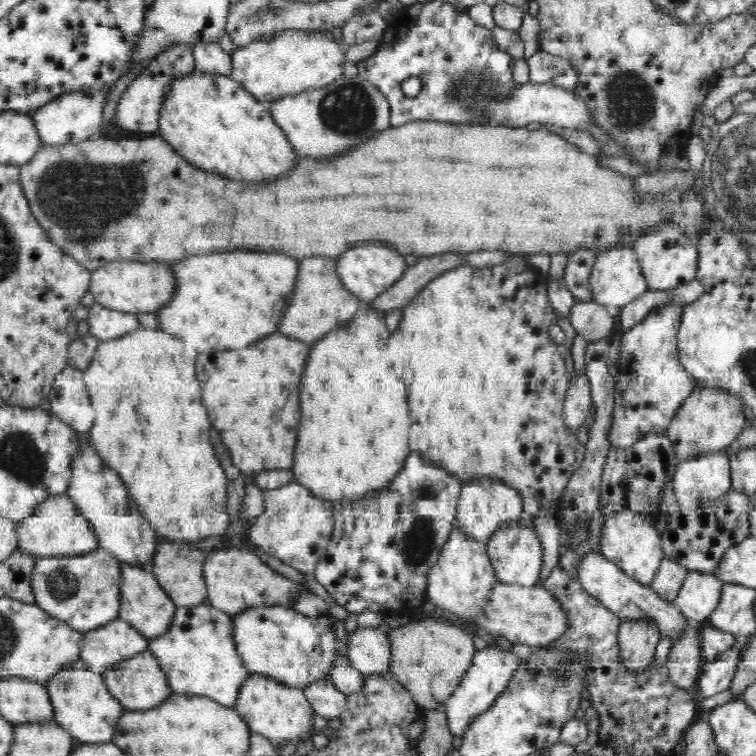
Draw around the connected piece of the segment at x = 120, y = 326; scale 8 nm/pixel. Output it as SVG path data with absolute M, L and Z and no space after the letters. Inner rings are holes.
M95 303L89 309L87 323L89 334L100 342L125 336L141 325L136 315L109 310Z

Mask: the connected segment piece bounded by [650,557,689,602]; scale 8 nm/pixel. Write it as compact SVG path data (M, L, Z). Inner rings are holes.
M664 557L650 586L656 594L674 602L688 573L687 568L676 564L671 558Z

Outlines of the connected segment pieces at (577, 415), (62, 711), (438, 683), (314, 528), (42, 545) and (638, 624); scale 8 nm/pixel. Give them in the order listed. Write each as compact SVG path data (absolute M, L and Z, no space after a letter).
M574 374L568 392L565 393L563 406L564 420L571 432L576 434L592 411L591 380L587 374L581 376Z
M78 661L70 664L70 668L60 670L46 687L54 707L54 721L73 738L88 744L110 743L114 740L126 708L111 695L101 674L88 670L84 663Z
M412 619L406 626L391 630L391 666L388 672L412 695L423 709L444 707L471 667L476 648L472 635L438 619Z
M295 480L274 490L264 490L263 493L265 509L248 528L250 542L262 548L268 556L274 556L310 576L325 555L325 549L333 535L333 503L316 498Z
M66 493L48 497L35 508L34 515L16 523L18 524L18 549L35 553L38 558L80 555L99 547L91 521L79 513L75 501Z
M647 620L622 621L617 636L620 647L620 662L632 674L644 672L654 661L656 644L661 634Z

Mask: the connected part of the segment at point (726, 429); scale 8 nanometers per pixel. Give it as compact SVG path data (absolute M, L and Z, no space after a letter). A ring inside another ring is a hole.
M696 388L676 411L666 434L672 440L678 460L687 461L716 450L726 450L745 426L746 415L740 398L722 390Z

